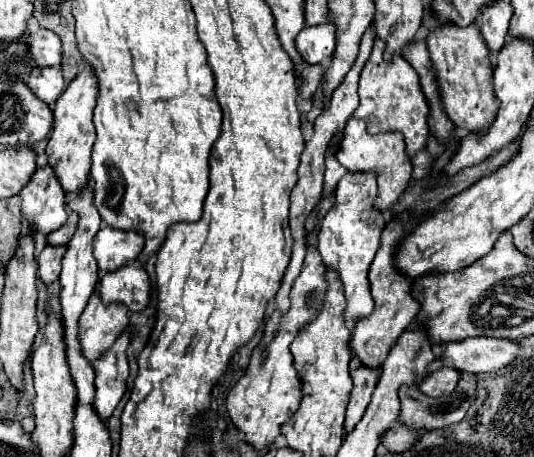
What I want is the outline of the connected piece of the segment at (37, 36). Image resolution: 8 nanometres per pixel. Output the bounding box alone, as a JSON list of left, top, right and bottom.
[26,29,62,67]

